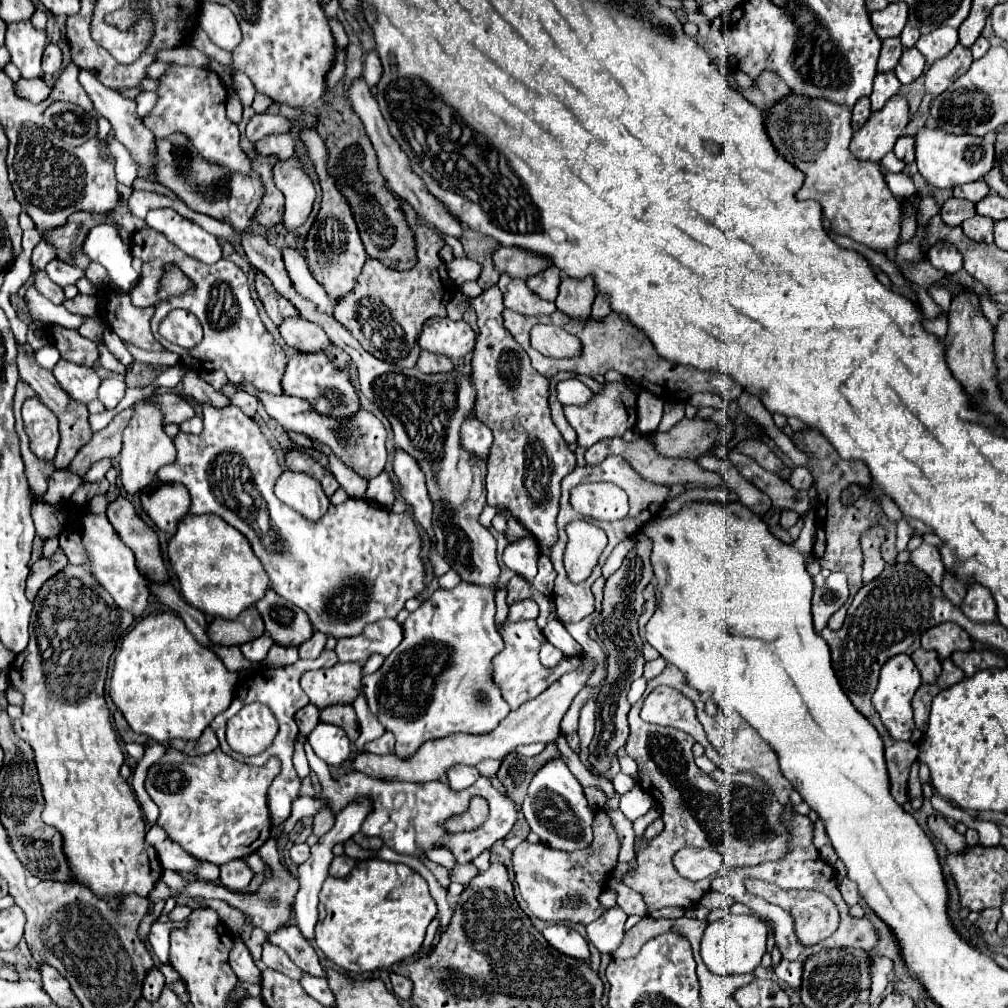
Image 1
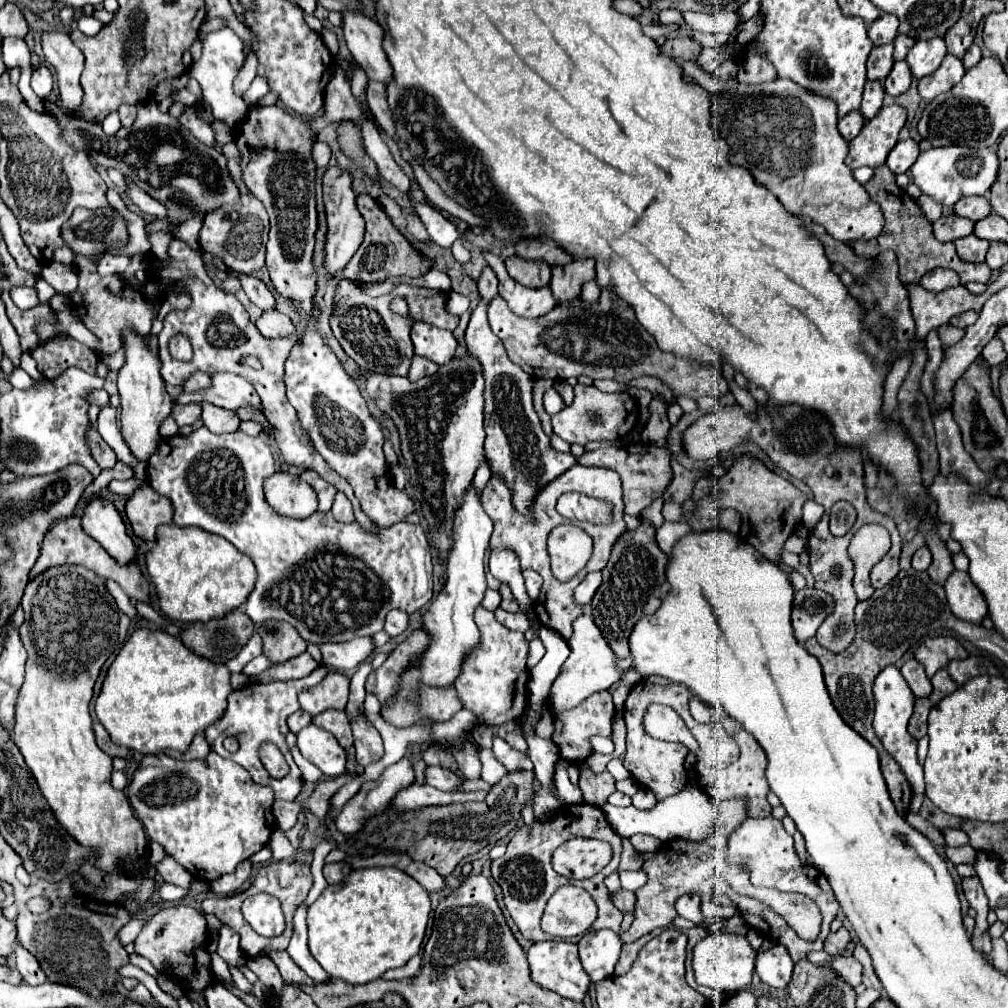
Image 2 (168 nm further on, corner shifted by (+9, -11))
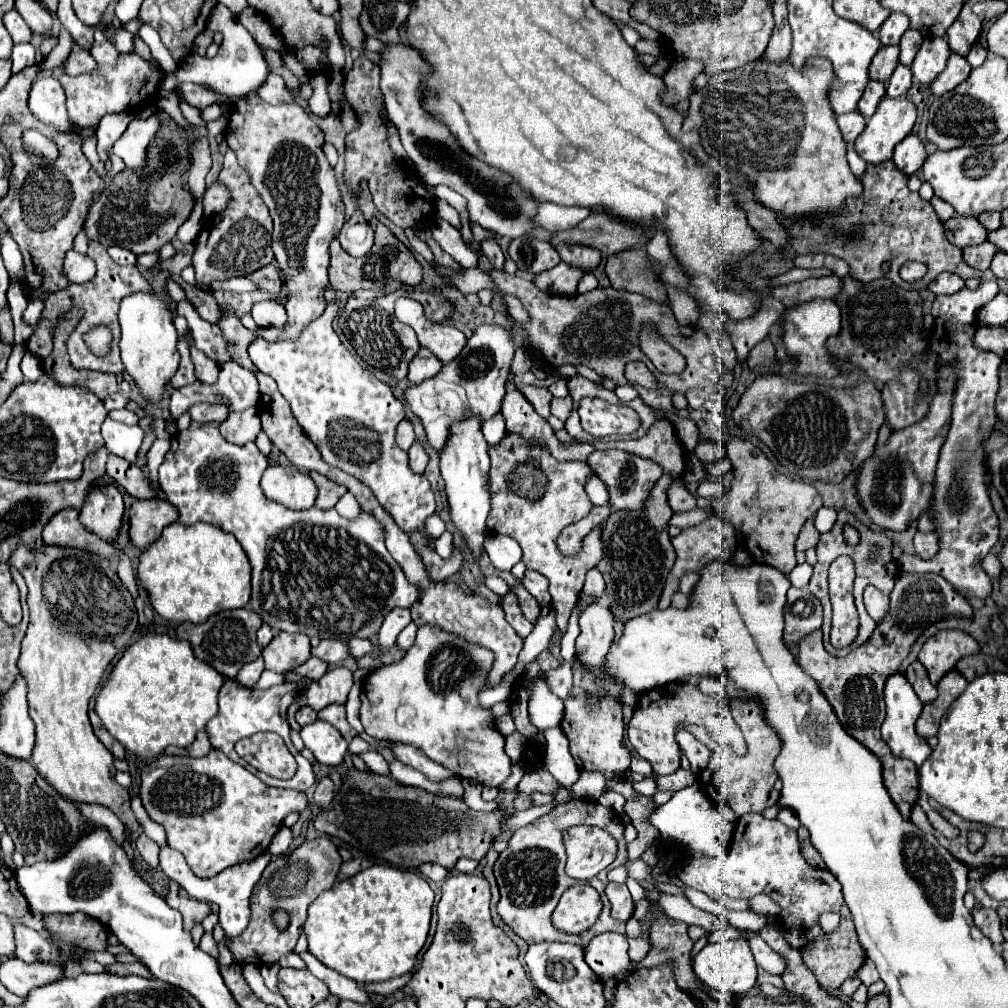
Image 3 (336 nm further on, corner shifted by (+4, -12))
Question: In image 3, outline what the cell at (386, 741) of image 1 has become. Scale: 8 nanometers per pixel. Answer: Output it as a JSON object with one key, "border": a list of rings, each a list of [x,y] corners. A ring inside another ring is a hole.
{"border":[[[355,684],[353,686],[353,690],[351,690],[351,694],[349,694],[349,700],[347,700],[347,720],[349,720],[349,724],[355,728],[355,730],[363,730],[363,726],[361,726],[361,720],[359,720],[359,706],[361,706],[361,684]]]}

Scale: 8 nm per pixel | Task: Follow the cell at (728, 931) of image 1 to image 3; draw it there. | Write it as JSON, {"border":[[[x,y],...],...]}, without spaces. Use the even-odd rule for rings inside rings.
{"border":[[[725,940],[725,942],[715,942],[707,944],[693,960],[693,970],[697,976],[713,990],[719,992],[735,992],[735,994],[745,994],[749,992],[755,982],[757,982],[757,964],[751,956],[747,940]]]}

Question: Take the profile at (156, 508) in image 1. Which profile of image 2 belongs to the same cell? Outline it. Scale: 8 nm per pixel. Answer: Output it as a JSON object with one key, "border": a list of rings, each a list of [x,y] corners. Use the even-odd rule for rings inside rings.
{"border":[[[144,483],[126,503],[126,517],[134,529],[134,535],[144,541],[156,541],[156,529],[172,523],[174,505],[170,499],[158,495]]]}

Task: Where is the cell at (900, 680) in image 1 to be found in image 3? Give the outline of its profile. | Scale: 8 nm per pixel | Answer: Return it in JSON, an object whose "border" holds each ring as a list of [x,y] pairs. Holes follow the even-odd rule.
{"border":[[[895,672],[887,678],[885,682],[885,704],[887,704],[887,718],[881,726],[881,734],[883,734],[883,740],[889,744],[891,752],[897,756],[897,758],[907,758],[911,762],[917,764],[917,768],[929,758],[931,754],[931,746],[927,744],[925,738],[921,738],[917,732],[915,732],[915,722],[921,714],[921,700],[915,696],[915,692],[911,690],[911,684],[907,684],[907,678],[903,676],[903,672]]]}

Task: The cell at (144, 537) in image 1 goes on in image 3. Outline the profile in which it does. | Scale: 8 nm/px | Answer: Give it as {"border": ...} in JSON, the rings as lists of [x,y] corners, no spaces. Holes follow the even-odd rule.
{"border":[[[93,486],[79,510],[81,524],[101,536],[115,540],[123,516],[123,496],[115,486]]]}

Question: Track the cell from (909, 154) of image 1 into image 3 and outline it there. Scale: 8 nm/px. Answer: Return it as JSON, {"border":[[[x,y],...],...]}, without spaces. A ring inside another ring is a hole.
{"border":[[[911,134],[905,136],[897,146],[895,146],[895,154],[893,154],[893,162],[897,164],[897,168],[909,176],[913,176],[925,162],[927,154],[923,148],[923,142],[919,140],[919,136]]]}

